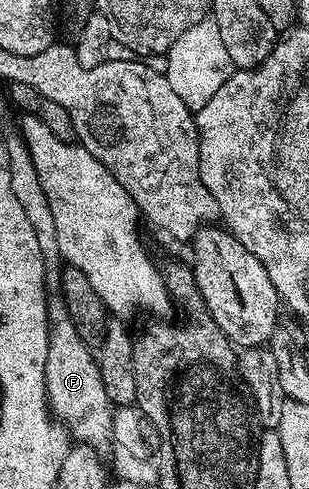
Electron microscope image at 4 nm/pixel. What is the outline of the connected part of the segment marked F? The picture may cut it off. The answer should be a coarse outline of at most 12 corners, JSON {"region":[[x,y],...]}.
{"region":[[47,297],[51,415],[102,448],[115,409],[66,299]]}

